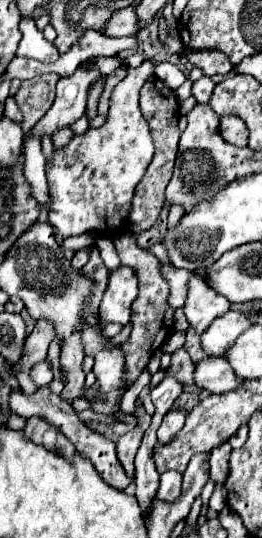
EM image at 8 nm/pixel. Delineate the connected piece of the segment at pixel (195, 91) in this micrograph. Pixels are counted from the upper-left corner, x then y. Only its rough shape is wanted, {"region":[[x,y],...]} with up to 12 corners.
{"region":[[202,76],[192,84],[196,102],[208,102],[214,82]]}

